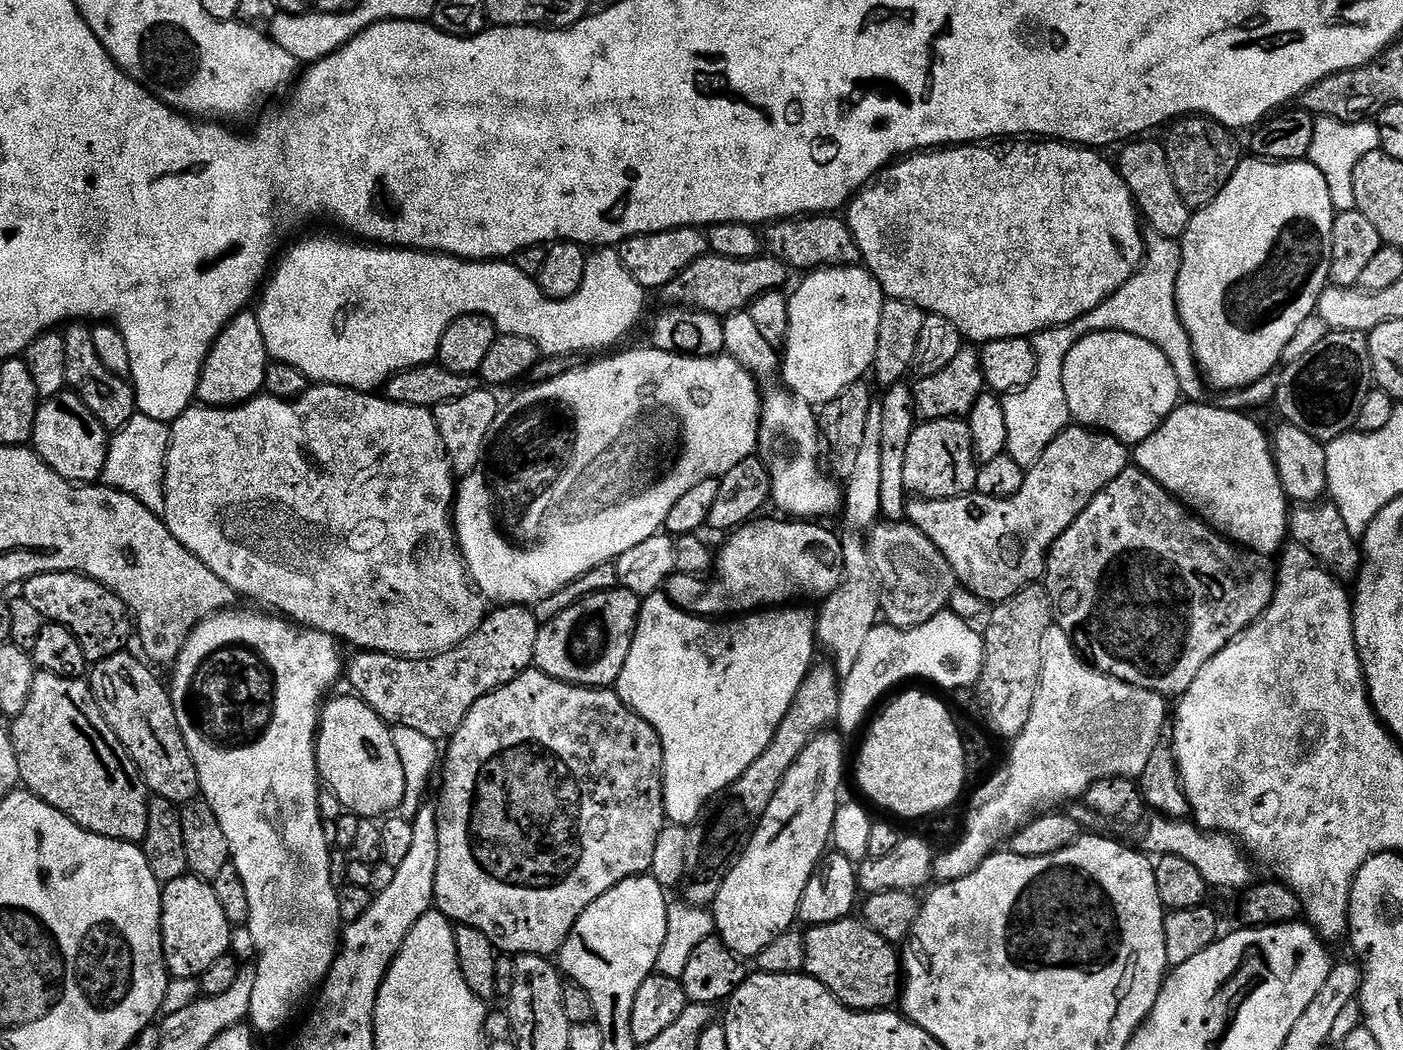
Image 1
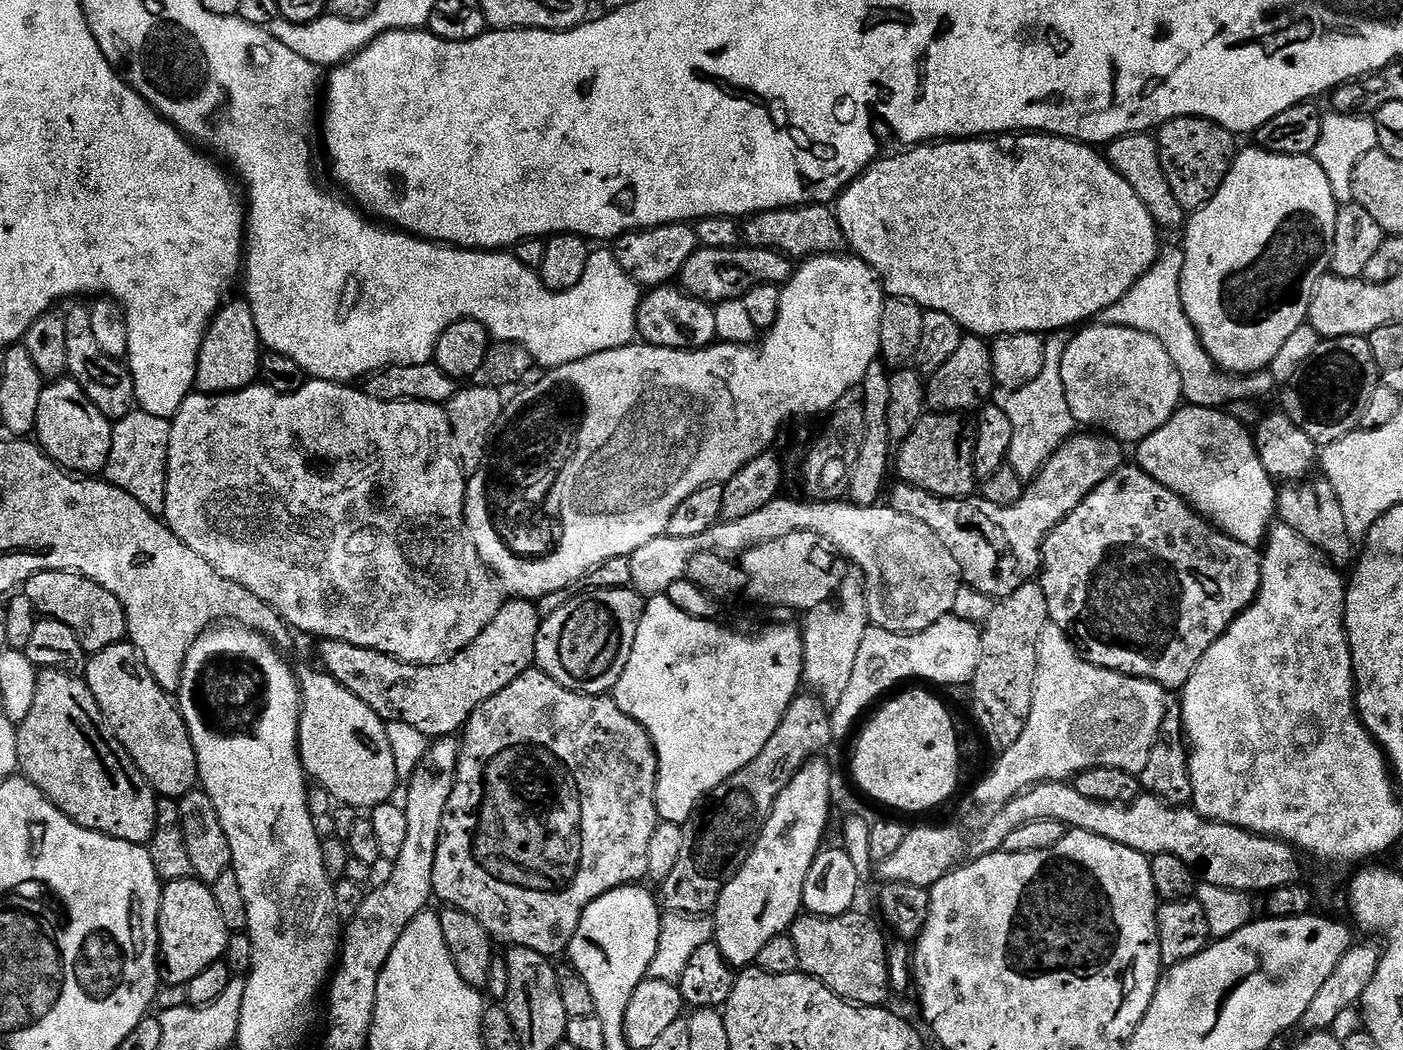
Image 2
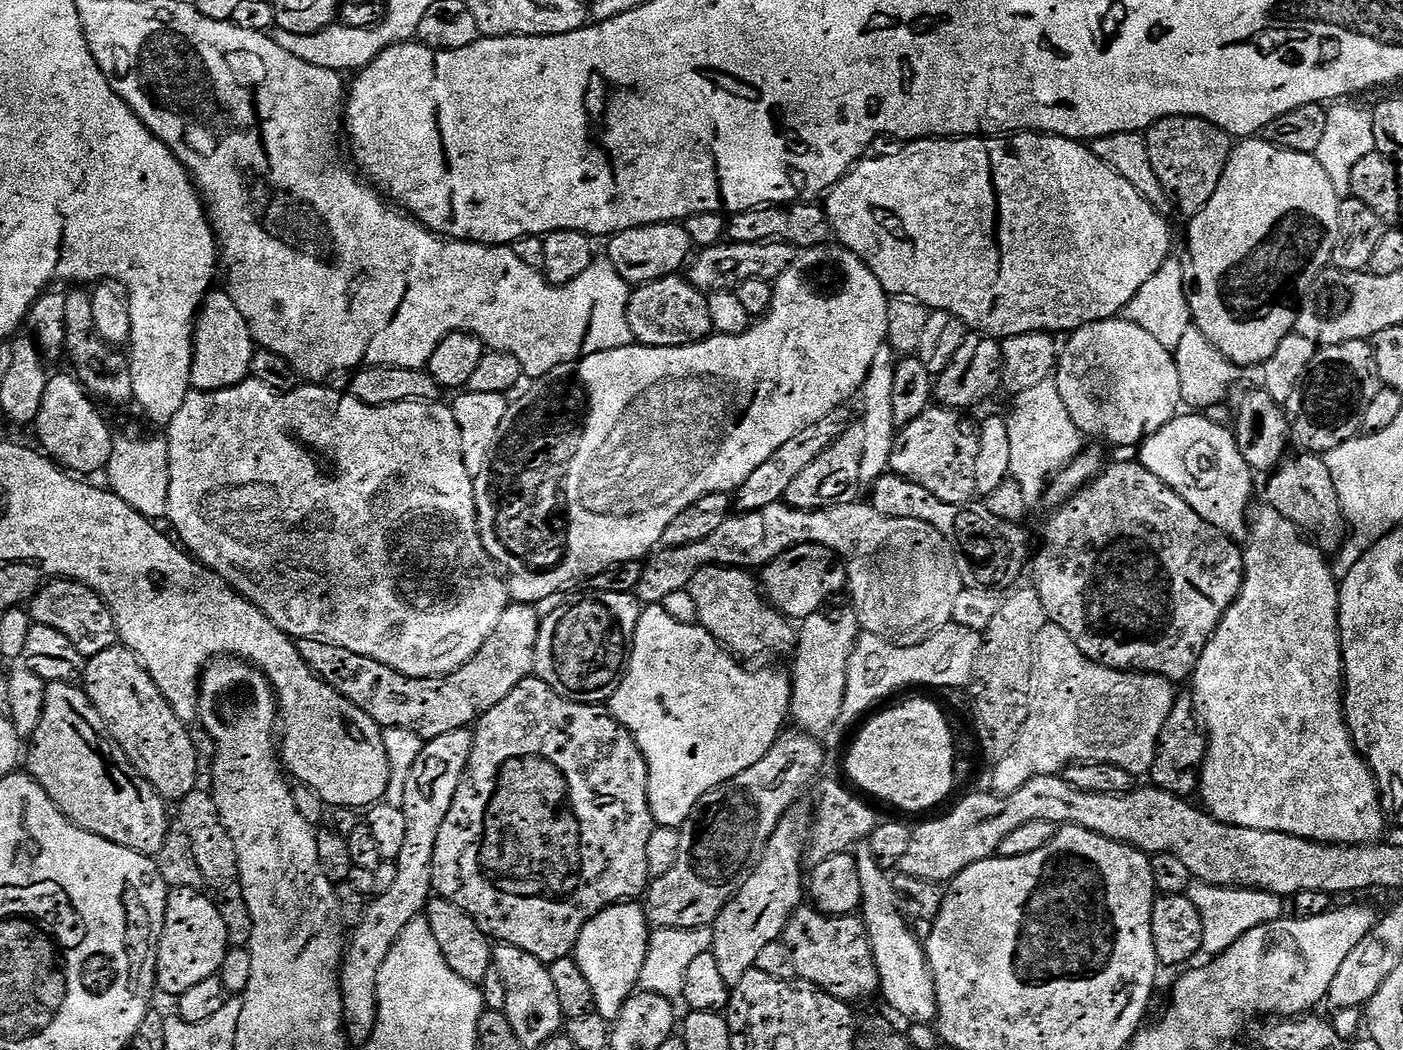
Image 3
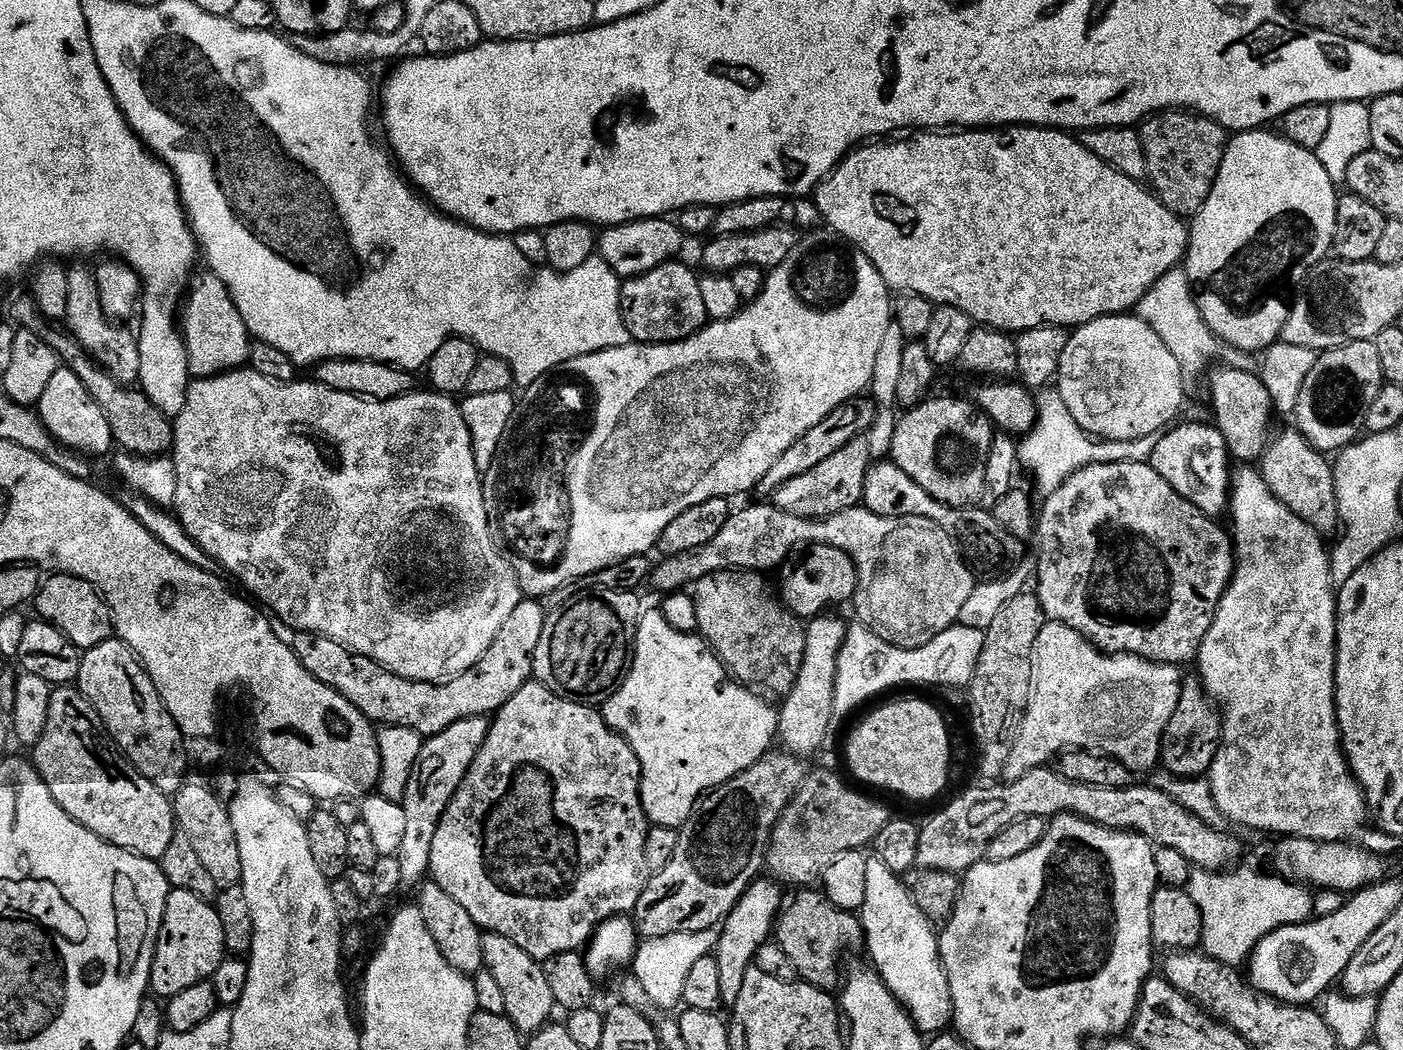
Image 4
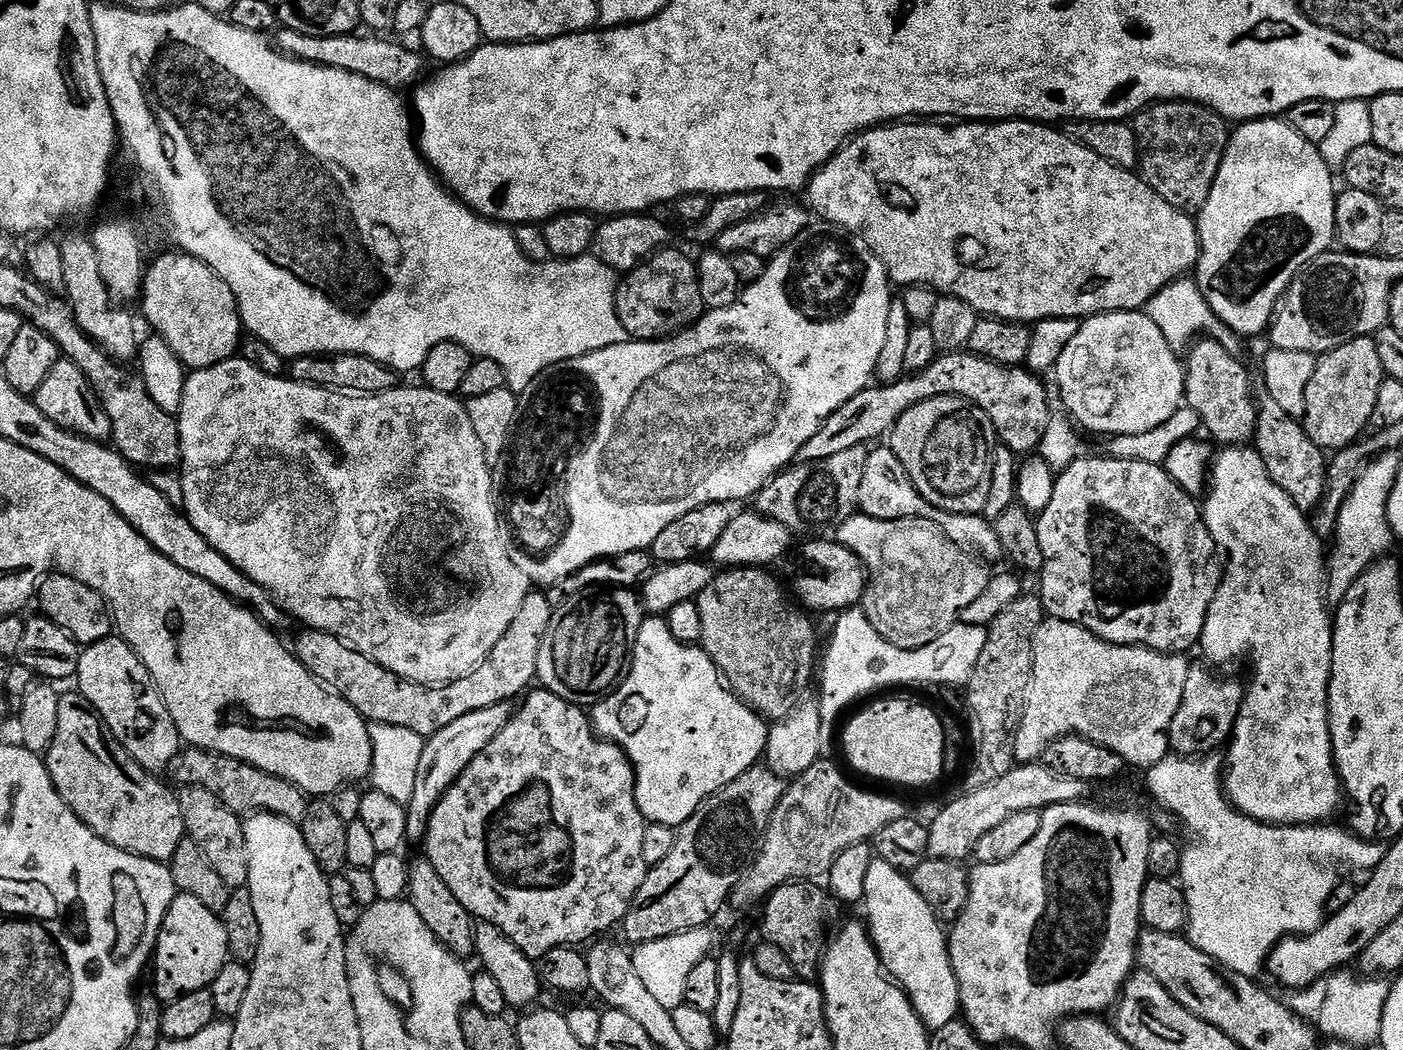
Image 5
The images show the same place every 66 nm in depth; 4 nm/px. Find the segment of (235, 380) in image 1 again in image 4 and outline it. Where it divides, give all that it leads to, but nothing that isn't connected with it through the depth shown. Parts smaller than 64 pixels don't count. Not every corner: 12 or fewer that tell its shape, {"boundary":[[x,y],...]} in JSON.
{"boundary":[[191,281],[182,308],[189,373],[248,363],[248,327],[226,285]]}

